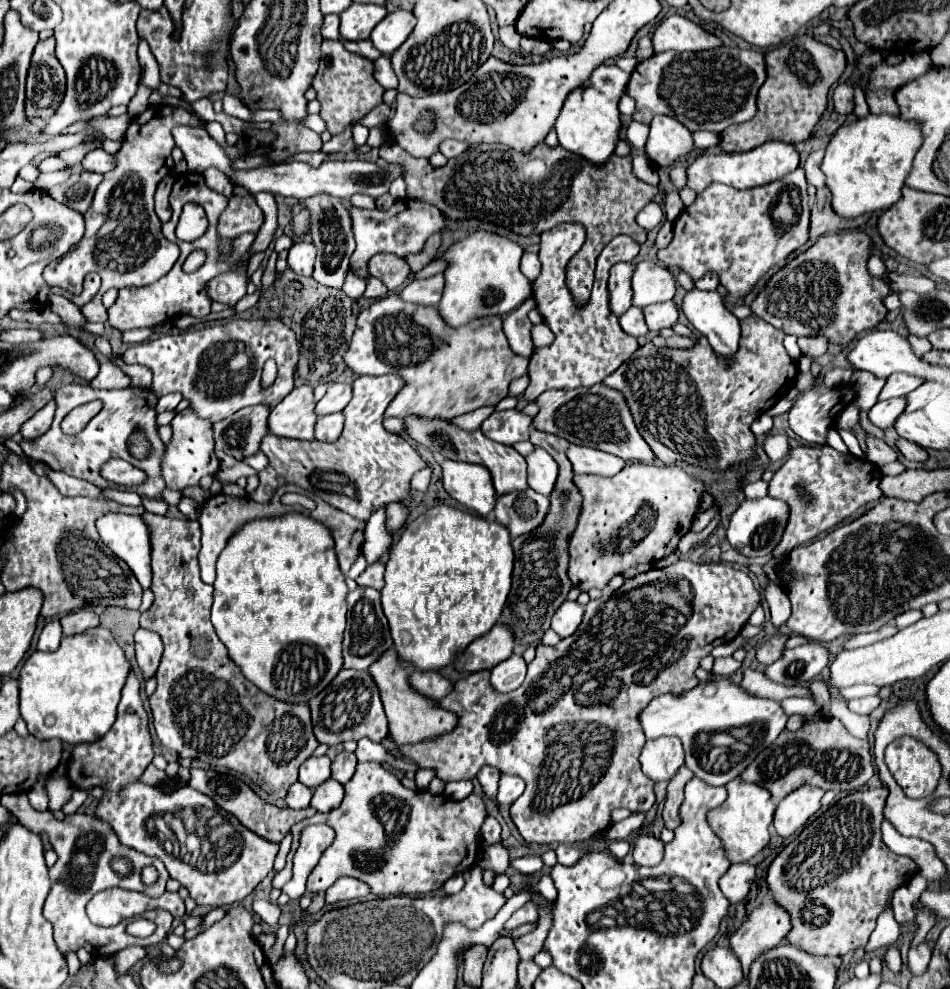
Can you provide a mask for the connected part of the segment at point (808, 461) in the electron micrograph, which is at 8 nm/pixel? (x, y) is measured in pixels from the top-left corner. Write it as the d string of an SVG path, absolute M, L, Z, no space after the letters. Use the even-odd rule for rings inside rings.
M829 444L793 448L787 462L775 472L773 480L769 482L769 496L783 500L791 508L791 516L787 520L783 538L771 552L773 558L787 556L795 546L813 540L815 536L827 532L845 518L853 516L861 506L879 500L883 496L879 488L879 480L881 480L881 472L875 464L863 458L855 458L851 454L843 456ZM797 482L801 482L807 494L813 498L811 504L803 504L797 492L793 490Z

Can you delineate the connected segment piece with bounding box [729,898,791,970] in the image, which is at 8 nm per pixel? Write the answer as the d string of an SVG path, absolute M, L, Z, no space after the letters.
M769 898L757 906L731 936L731 950L743 964L743 970L749 970L751 962L765 950L775 948L789 930L789 912Z

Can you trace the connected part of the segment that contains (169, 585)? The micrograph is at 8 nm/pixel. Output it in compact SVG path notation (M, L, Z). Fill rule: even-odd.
M143 512L151 536L151 590L155 600L147 612L141 614L141 626L155 630L165 644L161 664L157 670L157 688L149 698L157 738L163 746L177 752L179 758L195 758L209 766L223 766L249 776L261 790L275 798L283 798L287 788L297 780L299 766L315 752L319 742L313 734L313 724L307 704L279 702L259 688L255 688L241 670L229 660L227 648L217 640L209 610L213 604L213 586L207 586L199 576L197 552L201 548L201 528L197 520L171 520L153 512ZM277 726L279 750L271 750L271 732Z

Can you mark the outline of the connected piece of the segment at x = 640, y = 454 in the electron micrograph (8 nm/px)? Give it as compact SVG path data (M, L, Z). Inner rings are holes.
M595 384L589 388L575 390L547 390L537 398L539 414L533 418L533 426L537 430L555 434L565 438L571 444L597 448L609 454L615 454L623 460L643 460L653 462L653 452L647 442L639 436L639 430L633 422L631 410L623 394L615 388L607 388L605 384Z

